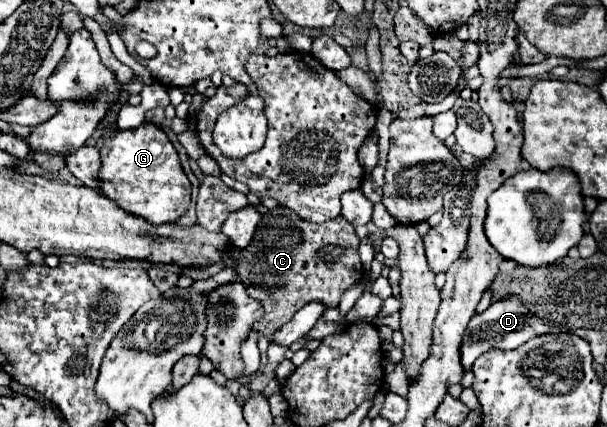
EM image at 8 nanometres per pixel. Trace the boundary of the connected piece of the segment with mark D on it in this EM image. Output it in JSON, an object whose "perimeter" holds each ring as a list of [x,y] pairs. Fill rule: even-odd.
{"perimeter":[[[506,295],[504,299],[494,301],[484,313],[478,313],[470,319],[462,345],[460,345],[462,367],[464,367],[464,371],[470,371],[474,361],[490,349],[516,349],[538,335],[560,333],[560,331],[564,331],[564,327],[560,327],[556,321],[552,321],[548,317],[538,317],[536,313],[532,313],[518,295]]]}

